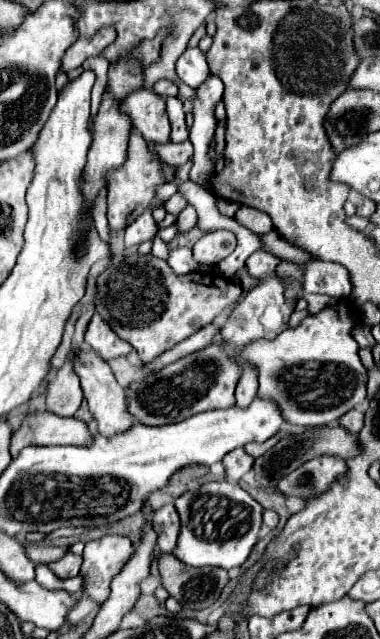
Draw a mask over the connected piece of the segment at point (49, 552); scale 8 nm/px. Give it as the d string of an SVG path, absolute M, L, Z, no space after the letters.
M28 546L28 558L32 558L36 564L38 562L52 562L60 559L67 552L66 547L54 546Z

